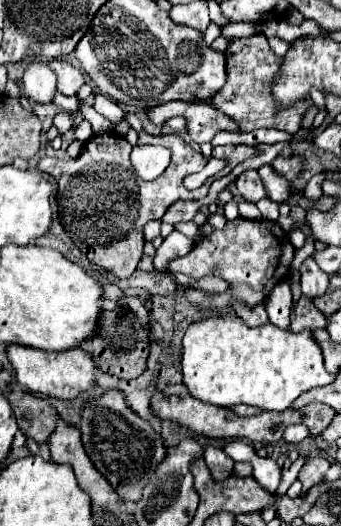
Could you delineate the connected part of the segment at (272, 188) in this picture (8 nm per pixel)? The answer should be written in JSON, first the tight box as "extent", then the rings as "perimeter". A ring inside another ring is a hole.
{"extent":[259,164,289,202],"perimeter":[[[263,164],[259,168],[259,176],[261,180],[265,182],[265,188],[267,188],[267,196],[275,202],[283,202],[289,198],[289,182],[285,178],[281,178],[279,174],[273,172],[273,168],[269,164]],[[269,168],[269,170],[267,170]]]}

